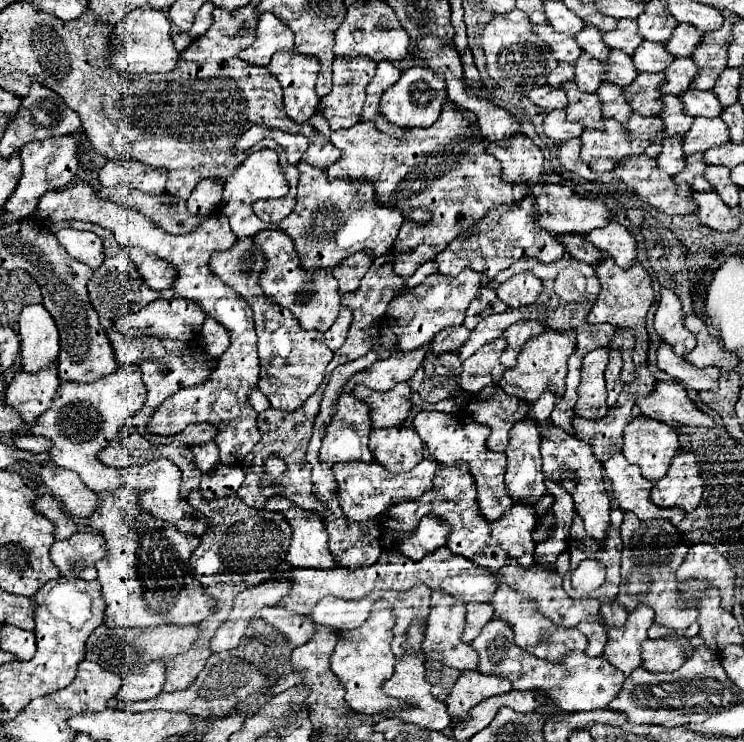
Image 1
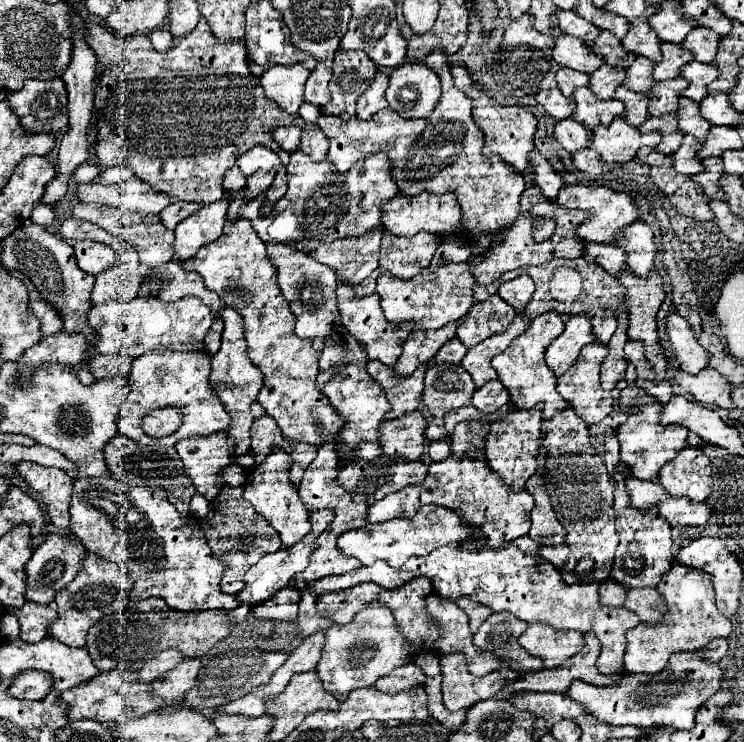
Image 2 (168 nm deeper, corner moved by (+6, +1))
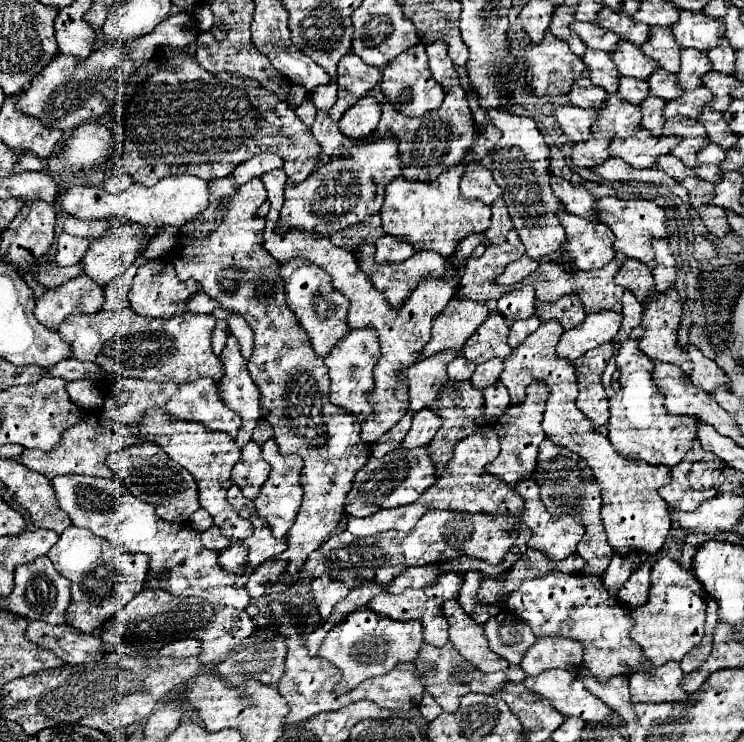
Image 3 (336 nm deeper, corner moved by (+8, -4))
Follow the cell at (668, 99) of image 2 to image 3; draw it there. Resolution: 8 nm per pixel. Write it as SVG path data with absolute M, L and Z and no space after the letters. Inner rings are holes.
M703 86L693 92L685 92L681 98L667 102L667 106L663 110L663 118L673 118L673 116L697 118L699 110L703 110L711 98L715 98L715 96L711 96L711 90L707 90Z

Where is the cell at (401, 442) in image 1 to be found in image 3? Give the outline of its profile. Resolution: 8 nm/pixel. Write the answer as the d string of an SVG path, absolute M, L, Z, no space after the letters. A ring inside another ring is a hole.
M423 408L413 416L413 428L409 430L409 434L405 436L401 448L419 448L419 446L427 446L433 436L437 434L441 426L441 418L439 414L435 414L431 408Z

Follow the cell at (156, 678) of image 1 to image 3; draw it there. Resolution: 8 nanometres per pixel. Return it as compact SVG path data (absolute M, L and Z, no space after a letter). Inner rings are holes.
M177 640L177 642L171 642L171 644L163 646L159 653L163 656L185 658L185 656L197 656L199 650L201 650L201 646L195 640Z

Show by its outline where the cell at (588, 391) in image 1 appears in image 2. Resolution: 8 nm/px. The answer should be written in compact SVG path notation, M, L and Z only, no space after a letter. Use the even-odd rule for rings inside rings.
M589 343L581 355L577 357L575 365L559 377L559 383L557 383L557 391L561 393L561 397L575 409L575 413L587 423L587 425L593 425L593 423L599 423L603 417L607 417L613 409L613 399L611 399L611 393L605 393L601 387L599 387L599 367L601 363L605 361L607 357L607 347L601 345L601 343Z

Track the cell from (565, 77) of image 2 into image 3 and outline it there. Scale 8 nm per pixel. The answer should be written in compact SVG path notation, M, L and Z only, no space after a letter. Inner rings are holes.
M587 76L579 78L573 84L573 88L571 88L571 92L567 96L571 98L571 102L575 106L579 106L579 108L595 108L595 110L599 106L603 106L603 102L607 102L607 98L609 98L609 94L603 88L593 86L593 82Z

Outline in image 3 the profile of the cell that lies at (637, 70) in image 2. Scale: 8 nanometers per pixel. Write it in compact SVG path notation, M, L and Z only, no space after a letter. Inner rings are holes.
M661 68L655 70L655 74L647 82L649 82L651 94L667 98L667 100L675 100L679 98L679 94L683 94L683 90L679 90L679 84L675 82L675 74L667 70L661 70Z

